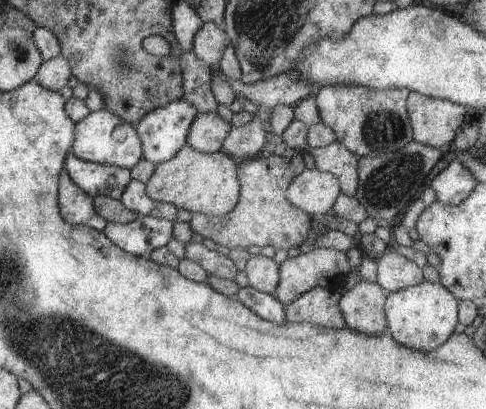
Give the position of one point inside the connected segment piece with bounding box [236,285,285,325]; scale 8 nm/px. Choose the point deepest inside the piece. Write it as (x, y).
(266, 306)

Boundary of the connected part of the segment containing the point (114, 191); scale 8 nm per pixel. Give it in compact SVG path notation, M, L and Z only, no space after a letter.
M71 150L65 155L64 168L67 170L69 178L74 184L83 192L86 192L90 197L103 195L115 200L120 200L125 185L129 182L129 179L131 179L130 169L87 162L78 159Z

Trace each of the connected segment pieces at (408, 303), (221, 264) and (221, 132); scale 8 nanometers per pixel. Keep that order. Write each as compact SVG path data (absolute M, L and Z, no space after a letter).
M425 279L409 288L386 293L383 308L387 332L395 342L413 350L429 352L441 346L458 321L458 298L440 282L431 283Z
M185 243L184 257L202 266L209 275L232 281L237 274L235 265L227 255L219 255L217 251L207 249L202 243Z
M216 111L197 113L188 130L186 144L202 153L222 150L222 142L232 129Z

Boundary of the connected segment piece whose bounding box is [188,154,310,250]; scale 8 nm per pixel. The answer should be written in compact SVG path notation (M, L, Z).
M257 155L255 157L240 160L237 165L237 178L240 184L237 204L227 214L221 216L204 215L201 213L192 213L188 225L192 232L196 232L203 238L210 238L216 245L226 246L228 249L248 248L251 245L263 247L269 245L276 250L279 248L302 248L302 242L306 239L307 232L310 230L310 218L300 208L293 206L286 199L286 190L289 183L294 177L289 160L284 159L281 155L269 155L266 158Z

